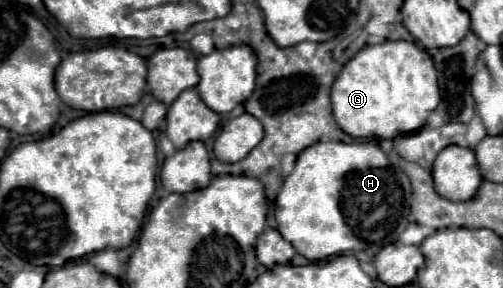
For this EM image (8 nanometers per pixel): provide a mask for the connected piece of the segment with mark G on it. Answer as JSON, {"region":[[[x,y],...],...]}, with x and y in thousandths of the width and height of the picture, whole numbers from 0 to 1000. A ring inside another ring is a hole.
{"region":[[[765,142],[757,156],[722,163],[698,212],[686,219],[658,302],[662,406],[670,434],[706,483],[781,483],[801,462],[821,462],[845,441],[853,392],[873,365],[877,326],[869,247],[849,177],[817,142]]]}

